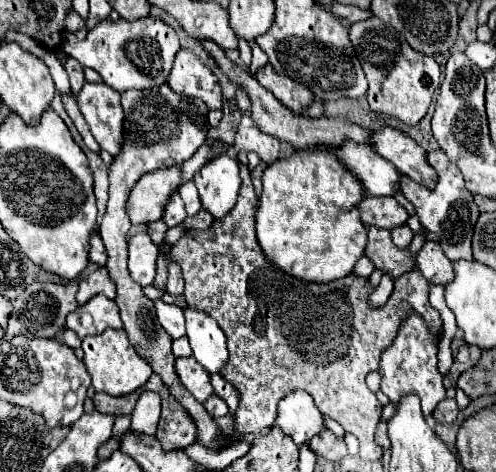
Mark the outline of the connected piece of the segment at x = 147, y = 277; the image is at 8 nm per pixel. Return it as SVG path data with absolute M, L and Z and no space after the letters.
M135 234L129 238L129 274L137 284L151 284L155 278L155 260L159 248L147 234Z

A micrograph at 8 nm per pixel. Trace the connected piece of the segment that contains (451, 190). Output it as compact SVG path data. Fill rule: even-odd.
M433 150L427 152L427 162L435 168L437 172L437 188L425 188L421 184L417 184L415 180L411 180L409 176L401 176L401 192L405 194L405 198L415 206L415 212L423 224L425 230L433 232L439 236L439 244L443 248L443 252L455 262L455 260L471 260L471 236L473 236L473 226L479 218L479 208L473 202L471 192L465 188L463 182L463 174L459 172L459 168L447 160L447 154L443 154L441 150Z

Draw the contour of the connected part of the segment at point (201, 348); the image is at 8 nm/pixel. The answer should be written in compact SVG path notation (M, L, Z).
M193 308L185 310L185 320L187 320L187 338L191 342L195 360L207 372L221 374L229 360L227 338L223 336L223 330L217 326L213 318Z

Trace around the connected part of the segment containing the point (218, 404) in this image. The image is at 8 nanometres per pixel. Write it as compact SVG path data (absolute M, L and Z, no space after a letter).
M213 394L203 406L207 408L207 412L209 412L211 416L225 416L225 414L229 414L227 404L223 404L223 400L219 400L219 396L215 396L215 394Z

